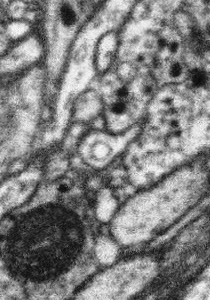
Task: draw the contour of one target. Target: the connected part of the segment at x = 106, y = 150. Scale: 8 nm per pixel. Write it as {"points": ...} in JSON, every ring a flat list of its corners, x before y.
{"points":[[141,121,120,134,111,134,105,130,88,130,77,143,78,154,82,160,95,169,105,169,115,157,125,153,127,145,141,133]]}

